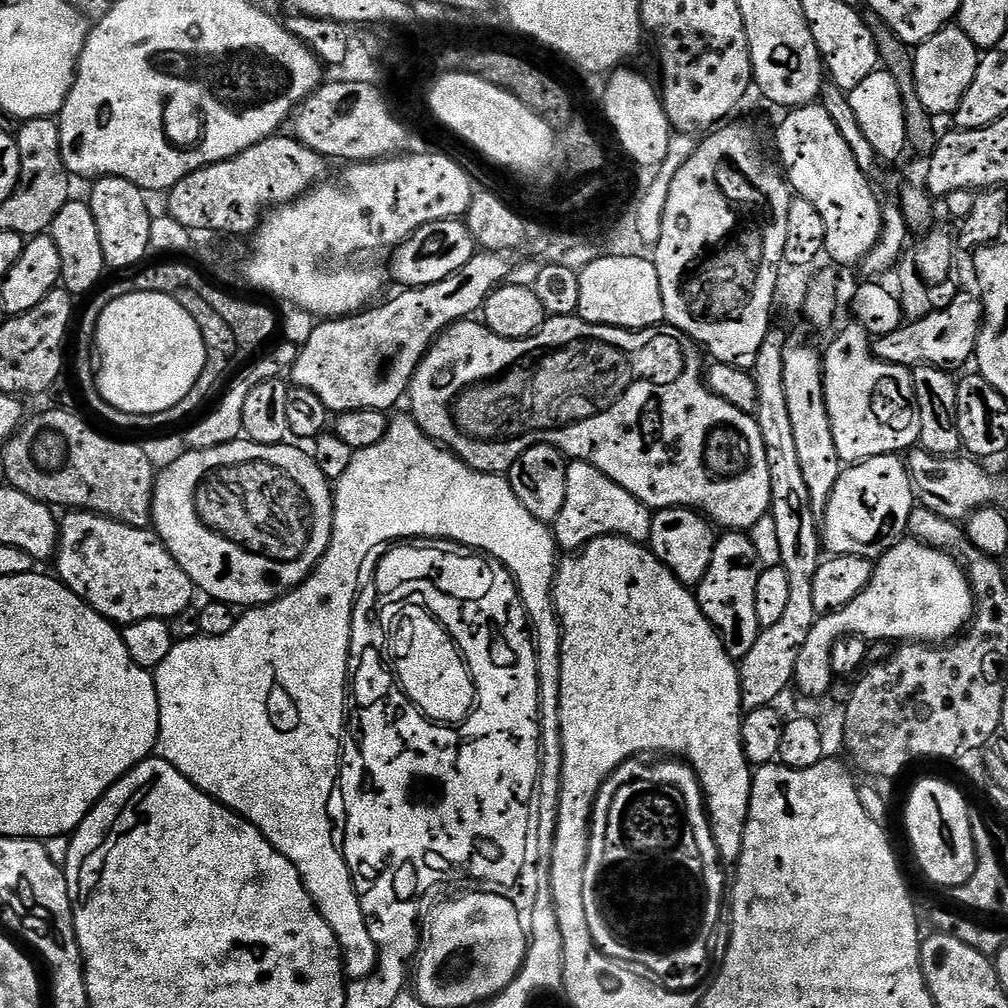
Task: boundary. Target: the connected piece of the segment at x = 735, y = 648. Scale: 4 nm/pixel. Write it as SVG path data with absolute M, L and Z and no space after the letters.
M728 530L723 535L716 541L714 554L710 558L710 570L706 570L706 578L702 578L694 595L702 614L706 614L720 635L728 657L739 662L746 658L746 654L750 654L762 631L754 606L762 565L758 554L752 549L751 535L740 530Z

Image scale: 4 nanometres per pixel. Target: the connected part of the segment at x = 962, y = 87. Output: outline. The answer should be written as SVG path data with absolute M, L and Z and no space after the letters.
M949 26L938 30L930 38L926 38L914 48L914 82L917 86L918 98L922 100L922 105L932 113L933 117L940 118L947 114L955 113L956 107L962 102L966 90L970 90L970 82L974 82L974 74L980 65L982 52L966 38L966 34L958 26Z

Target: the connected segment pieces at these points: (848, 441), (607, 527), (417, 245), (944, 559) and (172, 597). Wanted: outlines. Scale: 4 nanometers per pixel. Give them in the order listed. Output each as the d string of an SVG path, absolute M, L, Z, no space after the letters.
M855 322L849 324L849 328L842 329L840 337L829 346L828 353L825 351L822 356L824 397L830 426L834 430L834 446L838 446L838 454L845 465L858 464L875 456L907 453L920 439L920 407L916 401L912 373L903 364L879 360L868 331Z
M573 460L566 470L566 502L562 502L562 510L551 525L550 531L555 536L557 545L565 553L574 552L599 536L624 536L636 544L647 545L653 515L653 509L648 508L638 498L634 498L634 494L630 494L622 486L618 486L618 482L606 478L602 470L598 470L592 464L587 464L584 460Z
M463 219L430 222L414 230L414 234L410 234L410 238L403 240L391 253L392 276L405 289L430 286L434 282L442 282L442 278L450 278L454 270L462 270L477 251L476 240Z
M905 538L875 561L866 590L862 590L862 594L858 594L854 602L850 602L845 608L839 608L836 612L827 612L826 615L817 619L798 654L794 677L795 687L800 687L802 690L800 692L805 697L811 698L820 698L823 692L825 695L831 689L834 677L830 666L830 654L838 638L862 636L869 642L900 640L896 642L919 642L936 646L941 642L959 637L968 627L973 611L972 585L969 584L968 576L960 563L947 552L932 548L929 544L921 544L919 540Z
M87 510L65 511L59 525L55 575L113 624L123 626L146 618L171 621L182 610L193 607L194 585L155 531L126 526Z

